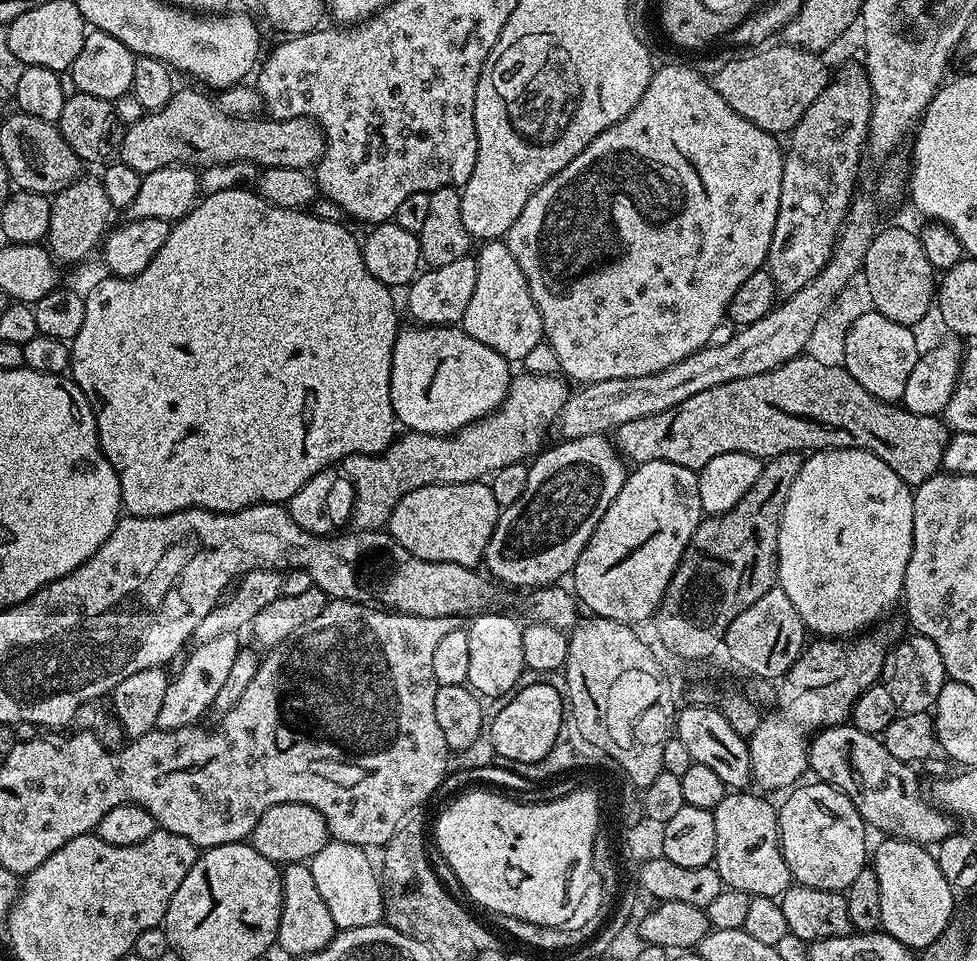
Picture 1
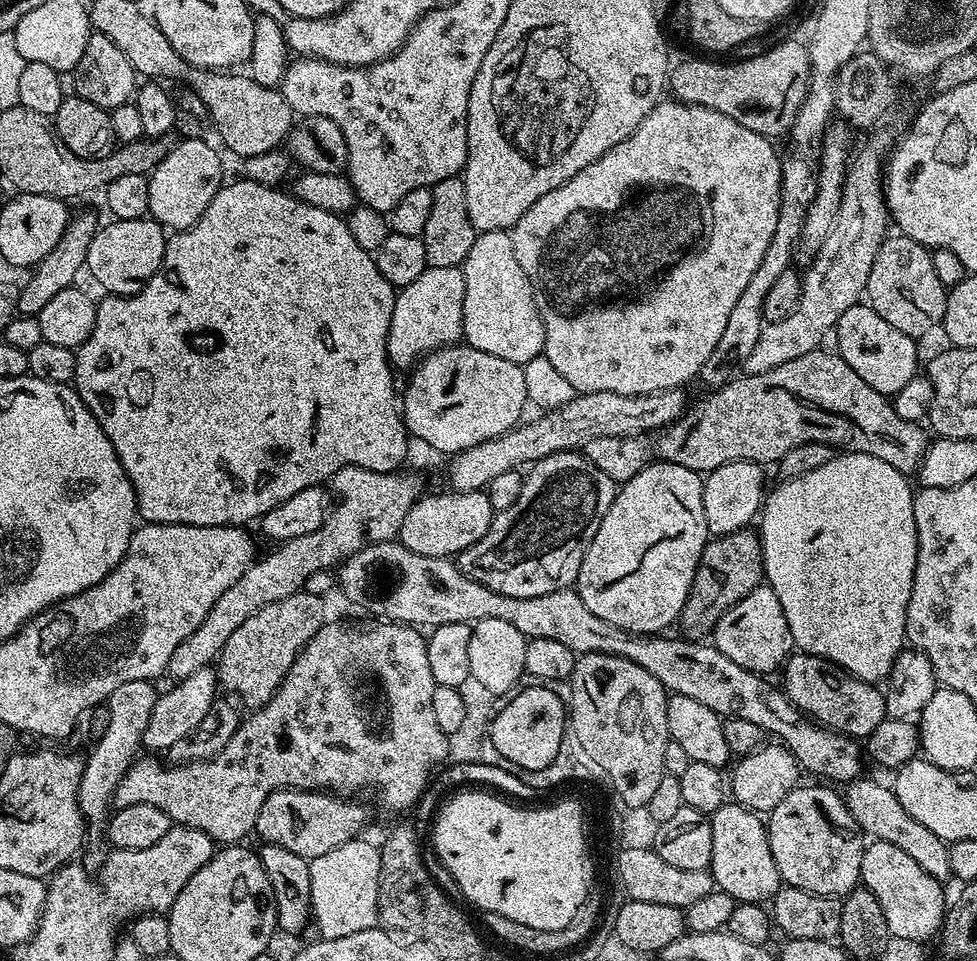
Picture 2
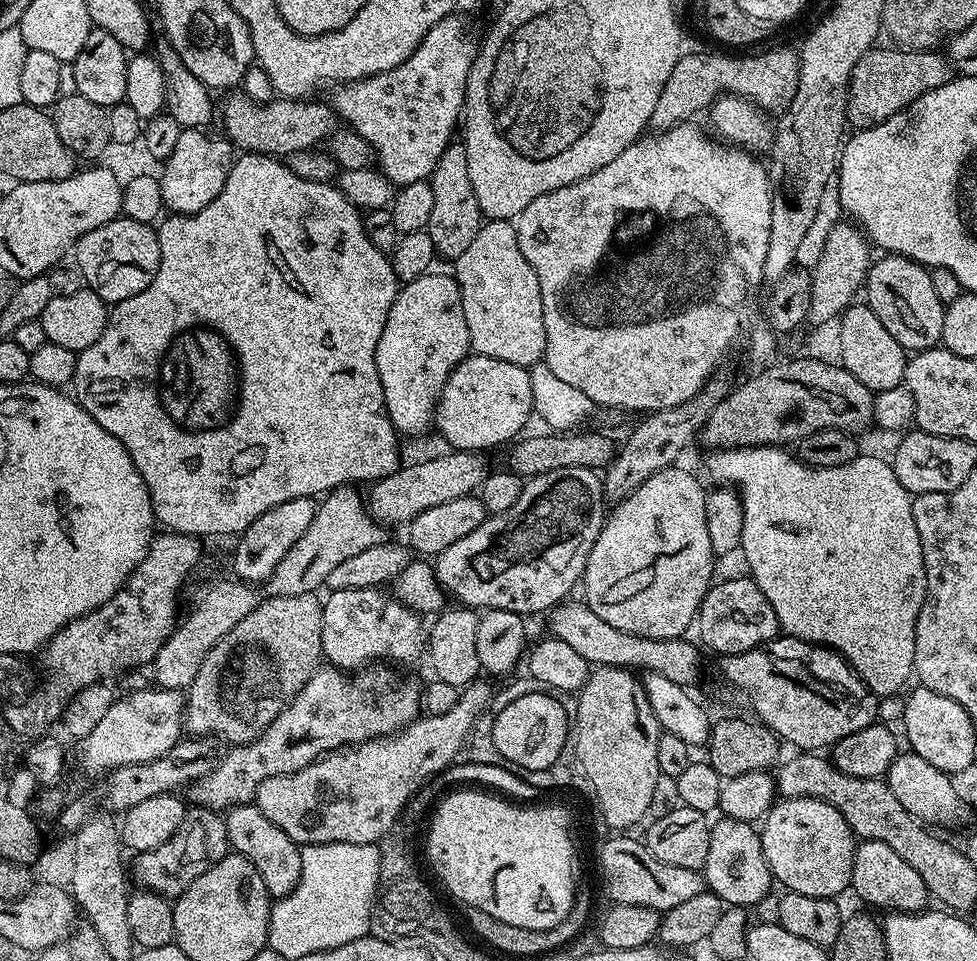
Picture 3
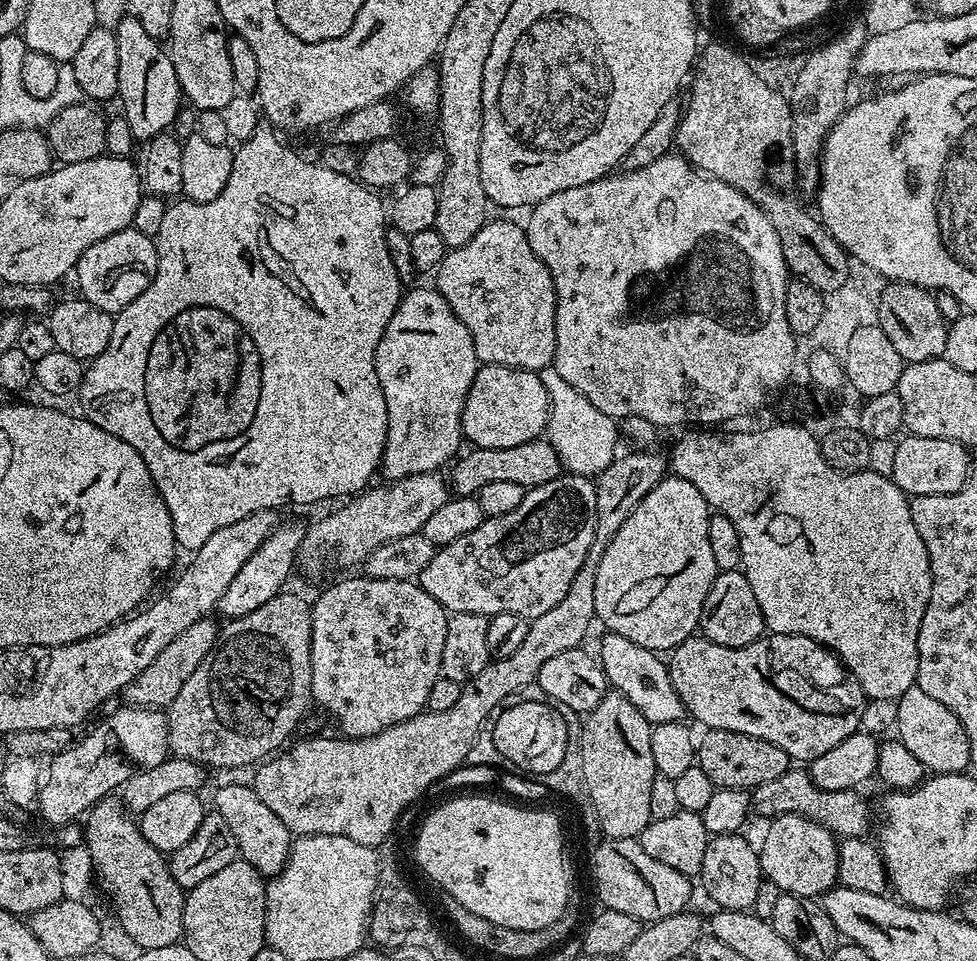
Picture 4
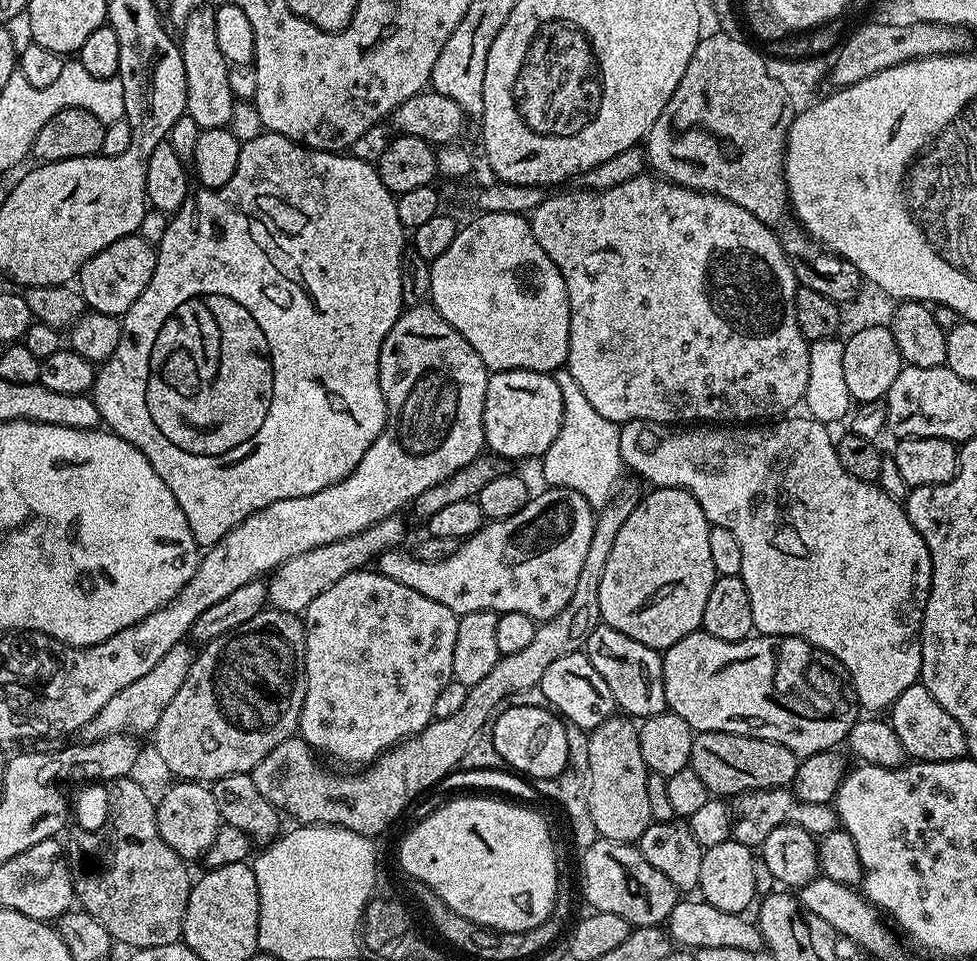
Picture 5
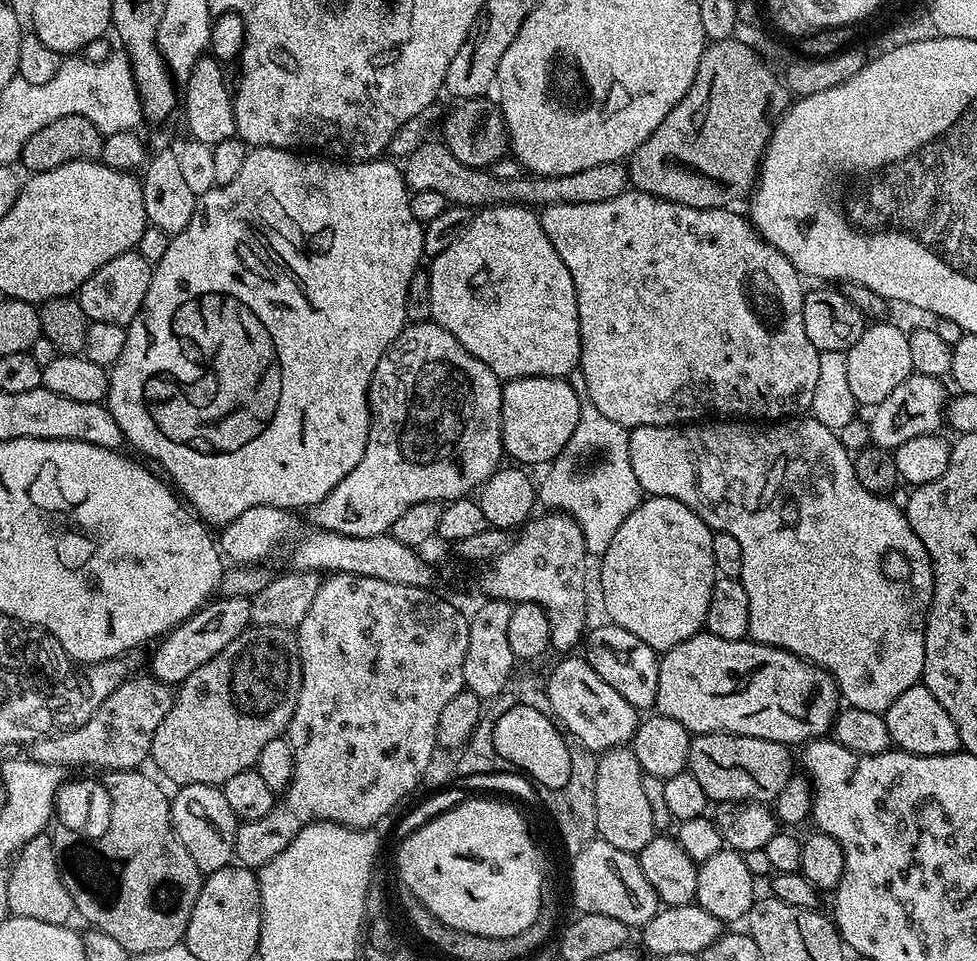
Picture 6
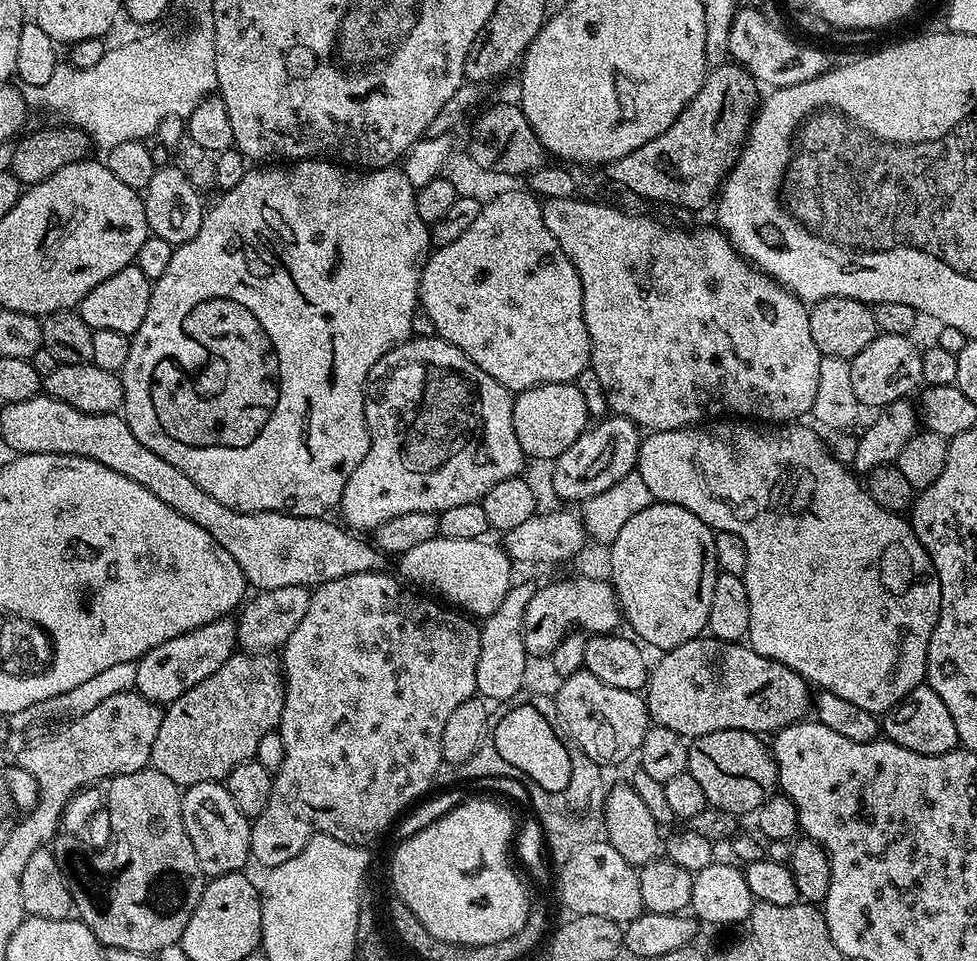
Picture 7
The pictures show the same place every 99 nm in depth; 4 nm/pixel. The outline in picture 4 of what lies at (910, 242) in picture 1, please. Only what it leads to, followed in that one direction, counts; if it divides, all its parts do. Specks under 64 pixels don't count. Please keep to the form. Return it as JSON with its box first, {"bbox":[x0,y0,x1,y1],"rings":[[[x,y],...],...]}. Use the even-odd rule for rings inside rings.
{"bbox":[878,283,949,364],"rings":[[[885,283],[879,305],[878,323],[881,330],[894,342],[894,350],[909,364],[943,357],[946,350],[949,321],[938,314],[938,302],[929,289],[919,284]]]}

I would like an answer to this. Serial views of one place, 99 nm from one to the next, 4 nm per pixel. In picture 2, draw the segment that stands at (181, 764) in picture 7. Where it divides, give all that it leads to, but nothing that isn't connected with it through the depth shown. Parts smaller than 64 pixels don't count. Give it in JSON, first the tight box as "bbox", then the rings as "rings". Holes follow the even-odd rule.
{"bbox":[214,590,326,710],"rings":[[[301,590],[290,594],[290,598],[270,602],[250,614],[250,618],[246,618],[246,622],[242,622],[242,626],[238,626],[230,638],[226,638],[226,646],[222,646],[214,668],[219,687],[223,691],[225,688],[228,691],[225,693],[239,698],[245,705],[248,703],[249,709],[255,710],[266,703],[280,689],[280,683],[296,655],[326,623],[324,602],[324,596],[315,596]]]}

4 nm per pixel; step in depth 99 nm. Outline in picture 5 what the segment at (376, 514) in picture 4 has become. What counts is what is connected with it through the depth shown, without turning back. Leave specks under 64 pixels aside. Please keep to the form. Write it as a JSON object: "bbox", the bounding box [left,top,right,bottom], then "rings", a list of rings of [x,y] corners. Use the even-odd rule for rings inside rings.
{"bbox":[268,515,404,614],"rings":[[[403,515],[388,516],[382,522],[362,530],[345,540],[330,542],[318,546],[314,550],[306,550],[306,554],[298,554],[285,560],[275,572],[271,573],[268,585],[268,604],[283,612],[303,614],[322,594],[322,590],[330,590],[338,578],[342,578],[351,572],[361,571],[364,564],[373,559],[377,554],[388,551],[389,548],[400,548],[404,540]]]}

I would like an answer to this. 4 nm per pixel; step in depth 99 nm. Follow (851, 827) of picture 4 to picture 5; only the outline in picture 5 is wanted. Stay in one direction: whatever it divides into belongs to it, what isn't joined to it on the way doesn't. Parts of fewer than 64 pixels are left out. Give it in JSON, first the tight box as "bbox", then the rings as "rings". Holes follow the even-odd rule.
{"bbox":[730,788,838,849],"rings":[[[759,788],[749,792],[739,792],[731,797],[730,815],[732,818],[731,839],[739,844],[745,844],[747,848],[759,849],[764,840],[774,830],[783,824],[796,824],[802,830],[811,832],[819,838],[828,832],[835,832],[838,821],[832,804],[811,804],[796,799],[795,792],[788,788]]]}

